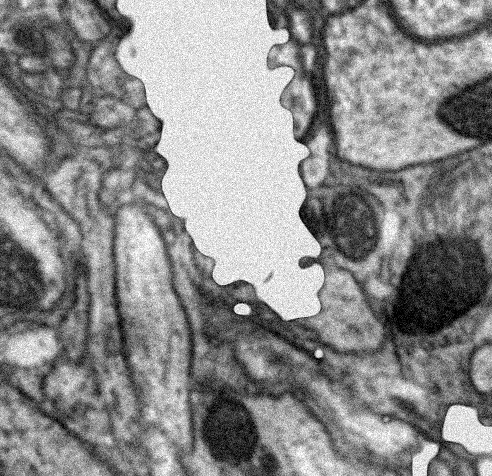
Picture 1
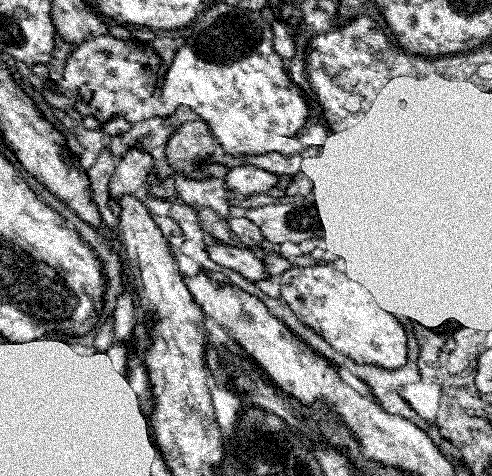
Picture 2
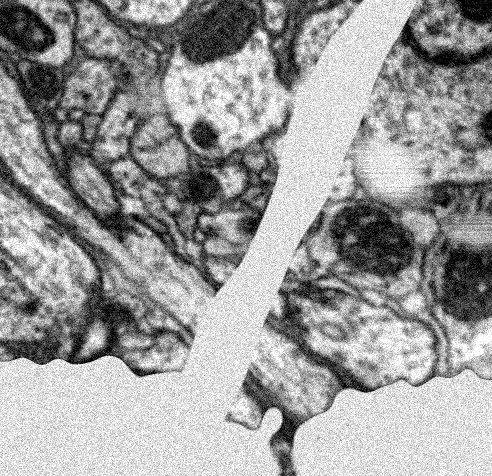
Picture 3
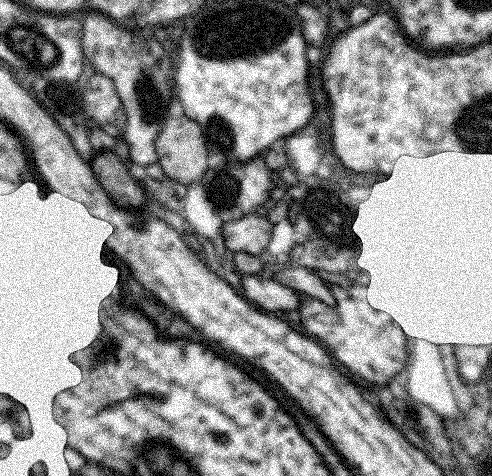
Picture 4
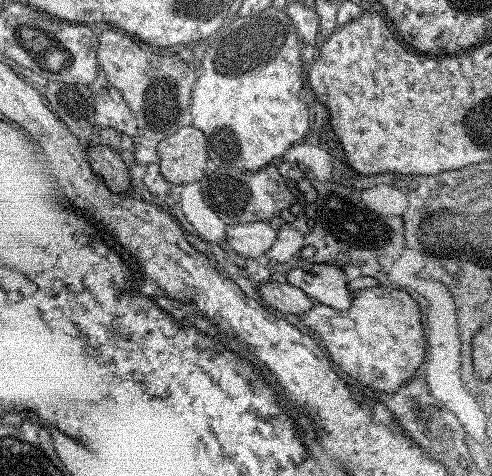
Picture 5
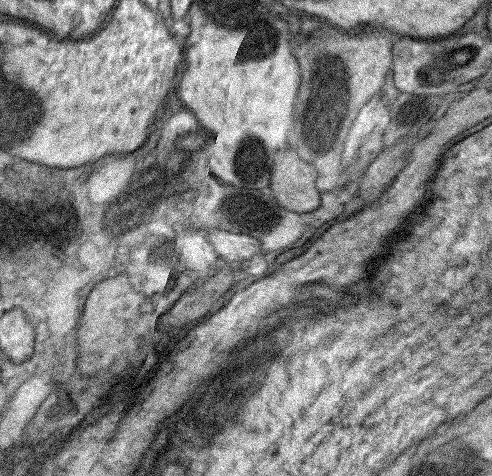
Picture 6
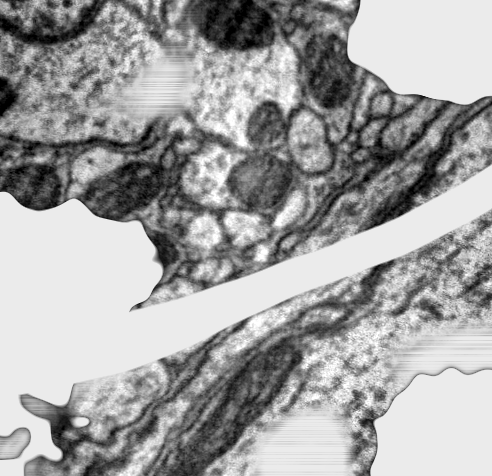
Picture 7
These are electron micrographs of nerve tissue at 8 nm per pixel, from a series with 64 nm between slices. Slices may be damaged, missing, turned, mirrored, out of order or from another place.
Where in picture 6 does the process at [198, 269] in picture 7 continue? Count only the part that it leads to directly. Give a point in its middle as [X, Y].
[220, 282]

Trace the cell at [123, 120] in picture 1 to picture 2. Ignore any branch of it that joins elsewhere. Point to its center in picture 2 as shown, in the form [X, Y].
[118, 122]

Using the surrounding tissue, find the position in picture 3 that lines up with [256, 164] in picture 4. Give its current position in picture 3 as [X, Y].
[239, 165]

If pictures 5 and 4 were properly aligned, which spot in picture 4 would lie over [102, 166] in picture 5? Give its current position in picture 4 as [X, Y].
[98, 165]

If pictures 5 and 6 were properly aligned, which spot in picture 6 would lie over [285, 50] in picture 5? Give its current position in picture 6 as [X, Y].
[204, 18]

